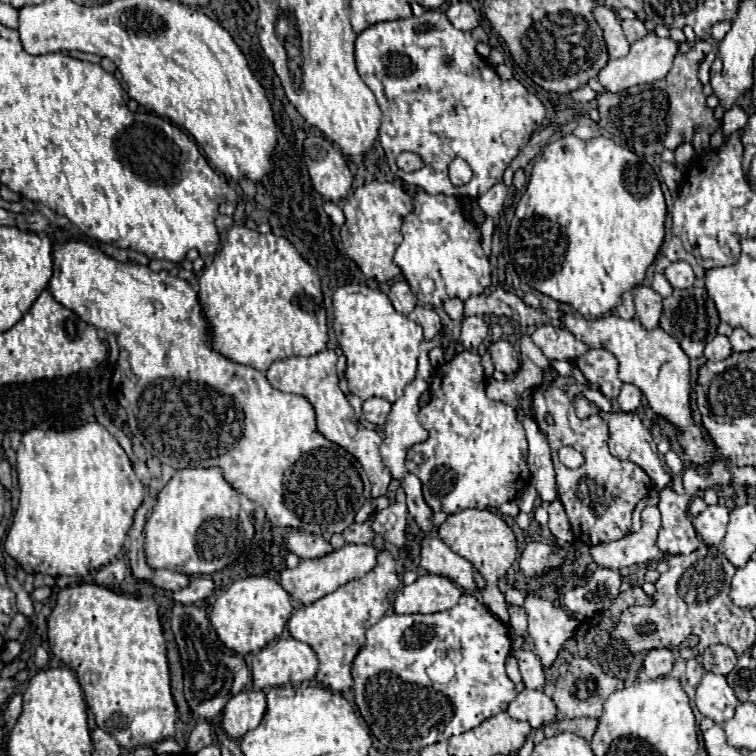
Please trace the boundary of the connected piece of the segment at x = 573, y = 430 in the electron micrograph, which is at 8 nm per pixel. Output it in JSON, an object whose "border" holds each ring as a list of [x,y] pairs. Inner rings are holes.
{"border":[[[558,378],[554,384],[542,384],[534,390],[534,416],[538,428],[548,438],[552,448],[552,460],[556,468],[556,484],[558,484],[558,498],[562,500],[566,514],[572,524],[572,532],[578,540],[594,546],[598,542],[618,540],[630,534],[632,512],[636,504],[648,496],[654,488],[648,474],[636,466],[634,462],[624,462],[610,454],[608,450],[608,432],[606,424],[600,416],[590,416],[590,420],[580,420],[574,414],[574,396],[580,396],[586,390],[574,378]],[[546,414],[552,416],[552,422],[546,422]],[[572,446],[574,450],[582,452],[586,462],[578,470],[566,468],[558,460],[558,448]]]}

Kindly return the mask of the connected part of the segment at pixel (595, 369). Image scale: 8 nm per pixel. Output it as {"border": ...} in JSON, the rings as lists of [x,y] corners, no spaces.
{"border":[[[604,348],[588,350],[574,364],[588,378],[588,382],[596,386],[608,400],[614,402],[618,398],[618,390],[620,390],[618,360],[614,358],[612,352]]]}

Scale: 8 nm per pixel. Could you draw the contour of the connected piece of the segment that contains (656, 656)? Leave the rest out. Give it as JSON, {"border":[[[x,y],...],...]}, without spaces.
{"border":[[[666,648],[650,650],[644,660],[644,674],[648,678],[668,676],[672,672],[672,666],[674,666],[674,656],[670,650],[666,650]]]}

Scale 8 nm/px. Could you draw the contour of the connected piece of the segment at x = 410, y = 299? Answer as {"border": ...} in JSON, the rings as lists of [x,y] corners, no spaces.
{"border":[[[396,280],[388,292],[394,308],[400,312],[400,314],[410,314],[416,306],[416,296],[412,294],[410,286],[406,284],[406,280]]]}

